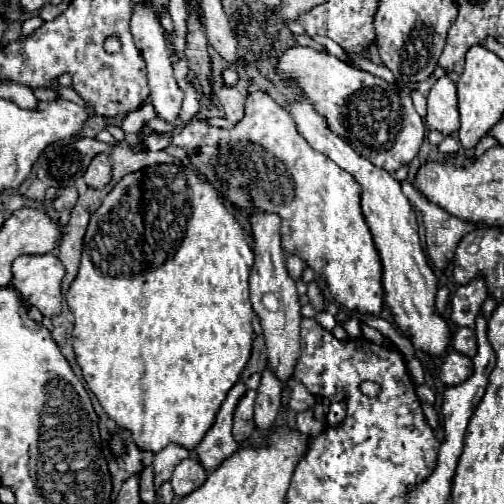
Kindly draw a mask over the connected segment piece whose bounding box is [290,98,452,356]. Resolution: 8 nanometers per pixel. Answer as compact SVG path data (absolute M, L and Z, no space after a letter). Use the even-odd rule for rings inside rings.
M304 98L290 104L290 114L298 126L298 132L306 138L306 142L314 150L332 158L342 170L352 174L356 182L362 186L362 210L384 264L386 306L392 310L396 324L400 326L402 332L412 336L416 350L428 352L432 356L444 356L452 334L448 322L436 312L434 306L438 292L438 278L432 272L432 266L422 250L416 212L410 206L408 198L402 194L400 182L386 170L374 166L360 154L356 154L342 138L334 136L326 126L324 118L320 118L320 114L316 114L316 110Z

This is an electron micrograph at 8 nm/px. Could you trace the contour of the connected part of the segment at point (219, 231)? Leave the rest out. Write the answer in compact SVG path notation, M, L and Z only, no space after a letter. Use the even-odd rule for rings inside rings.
M156 164L156 166L148 166L144 170L136 170L132 174L126 174L112 188L112 192L102 200L100 208L92 214L86 236L84 236L80 270L78 270L78 276L74 278L74 282L68 288L68 294L66 294L66 302L68 302L68 306L74 314L74 332L72 332L74 340L72 340L72 344L74 344L76 360L82 368L82 374L84 374L88 388L96 394L96 398L100 400L106 414L118 426L132 432L132 436L136 438L134 442L142 450L160 452L170 442L176 442L176 444L180 444L188 450L194 450L198 446L198 442L204 438L204 434L210 430L210 426L214 424L214 418L216 418L220 404L224 402L228 390L240 380L240 374L242 374L242 370L244 370L244 366L250 358L250 348L252 348L252 340L254 340L254 332L252 332L254 310L252 310L252 304L250 304L248 276L250 276L252 264L254 264L254 254L250 250L250 244L244 236L242 226L238 224L234 214L230 214L226 210L226 206L220 202L218 192L210 184L202 182L198 178L198 172L194 168L190 168L188 164L186 166L182 166L182 164Z

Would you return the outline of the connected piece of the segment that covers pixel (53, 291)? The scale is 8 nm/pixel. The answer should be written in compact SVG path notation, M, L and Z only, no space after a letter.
M54 254L18 256L12 264L14 290L48 318L60 314L62 278L64 266Z

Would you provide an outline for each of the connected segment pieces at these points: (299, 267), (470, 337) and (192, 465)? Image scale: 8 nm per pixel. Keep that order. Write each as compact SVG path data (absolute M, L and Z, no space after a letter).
M290 254L290 256L288 256L288 260L286 260L286 266L288 266L288 272L290 272L290 276L292 276L294 280L300 280L300 276L302 276L302 270L304 270L304 262L302 262L298 256Z
M458 328L454 332L452 346L454 346L456 352L472 358L476 354L476 334L474 334L474 330L472 328Z
M186 458L176 466L170 482L172 482L176 496L188 496L192 490L196 490L204 484L206 476L208 476L208 472L196 458Z

